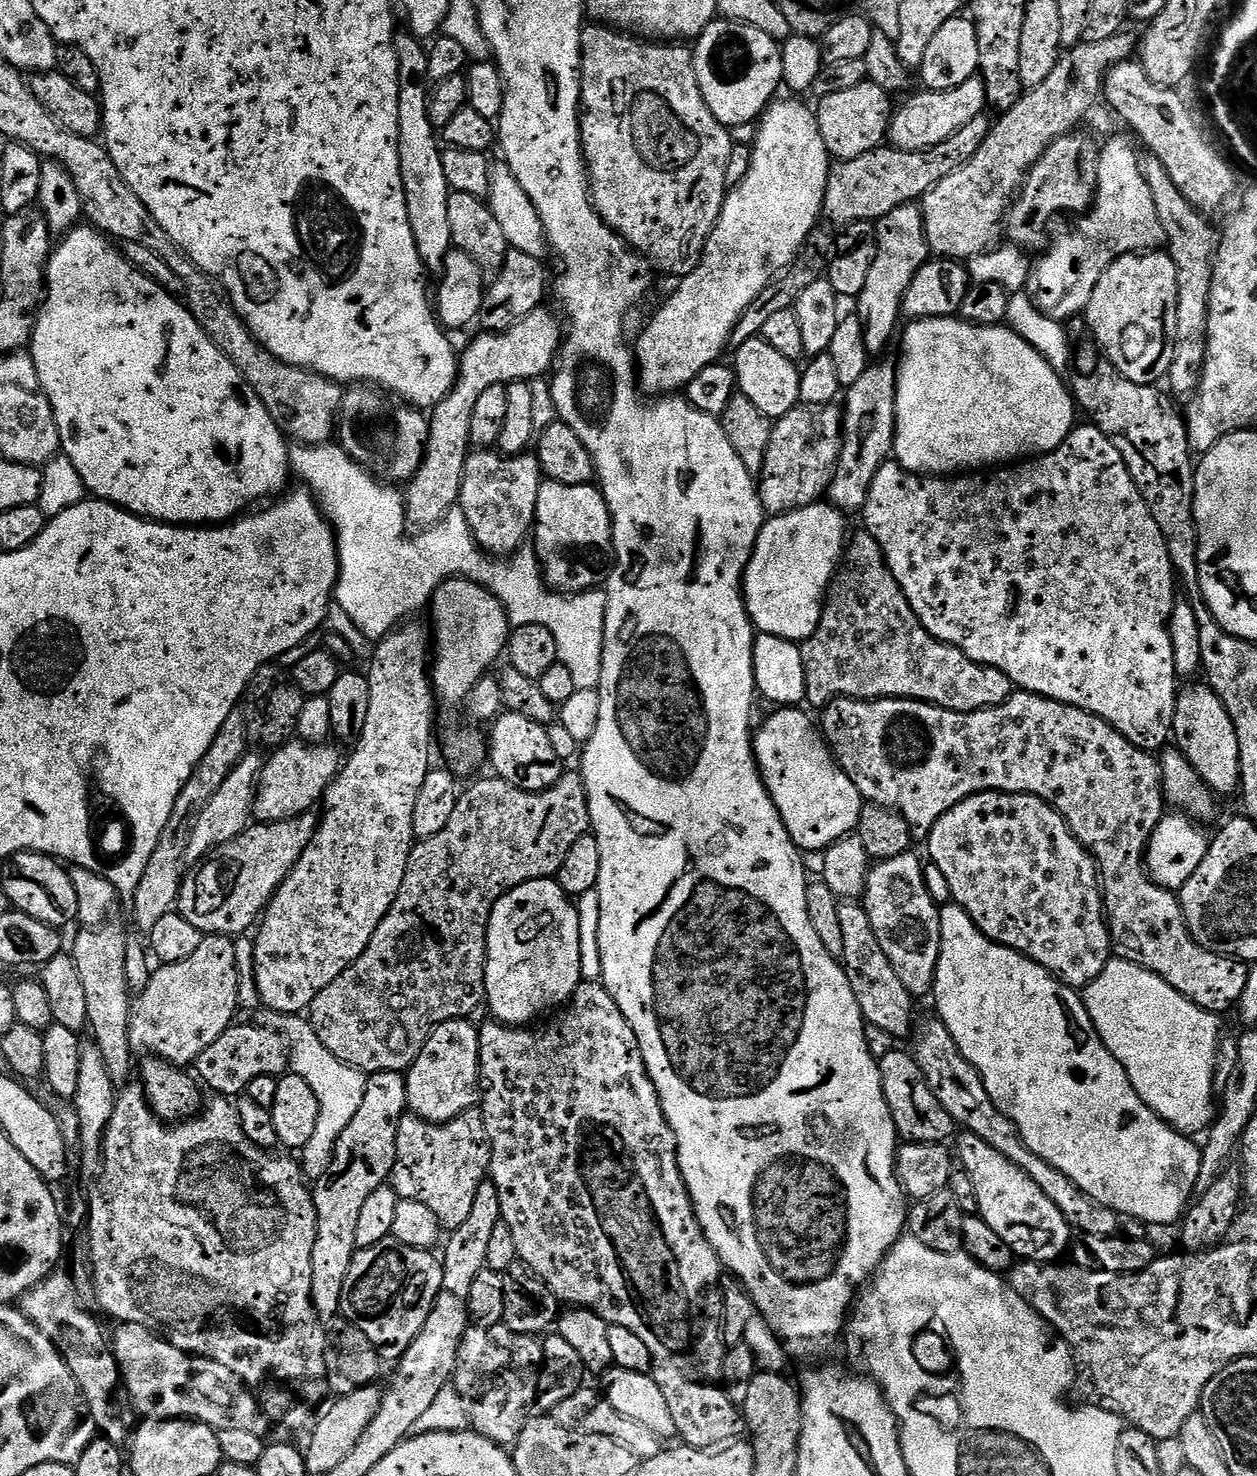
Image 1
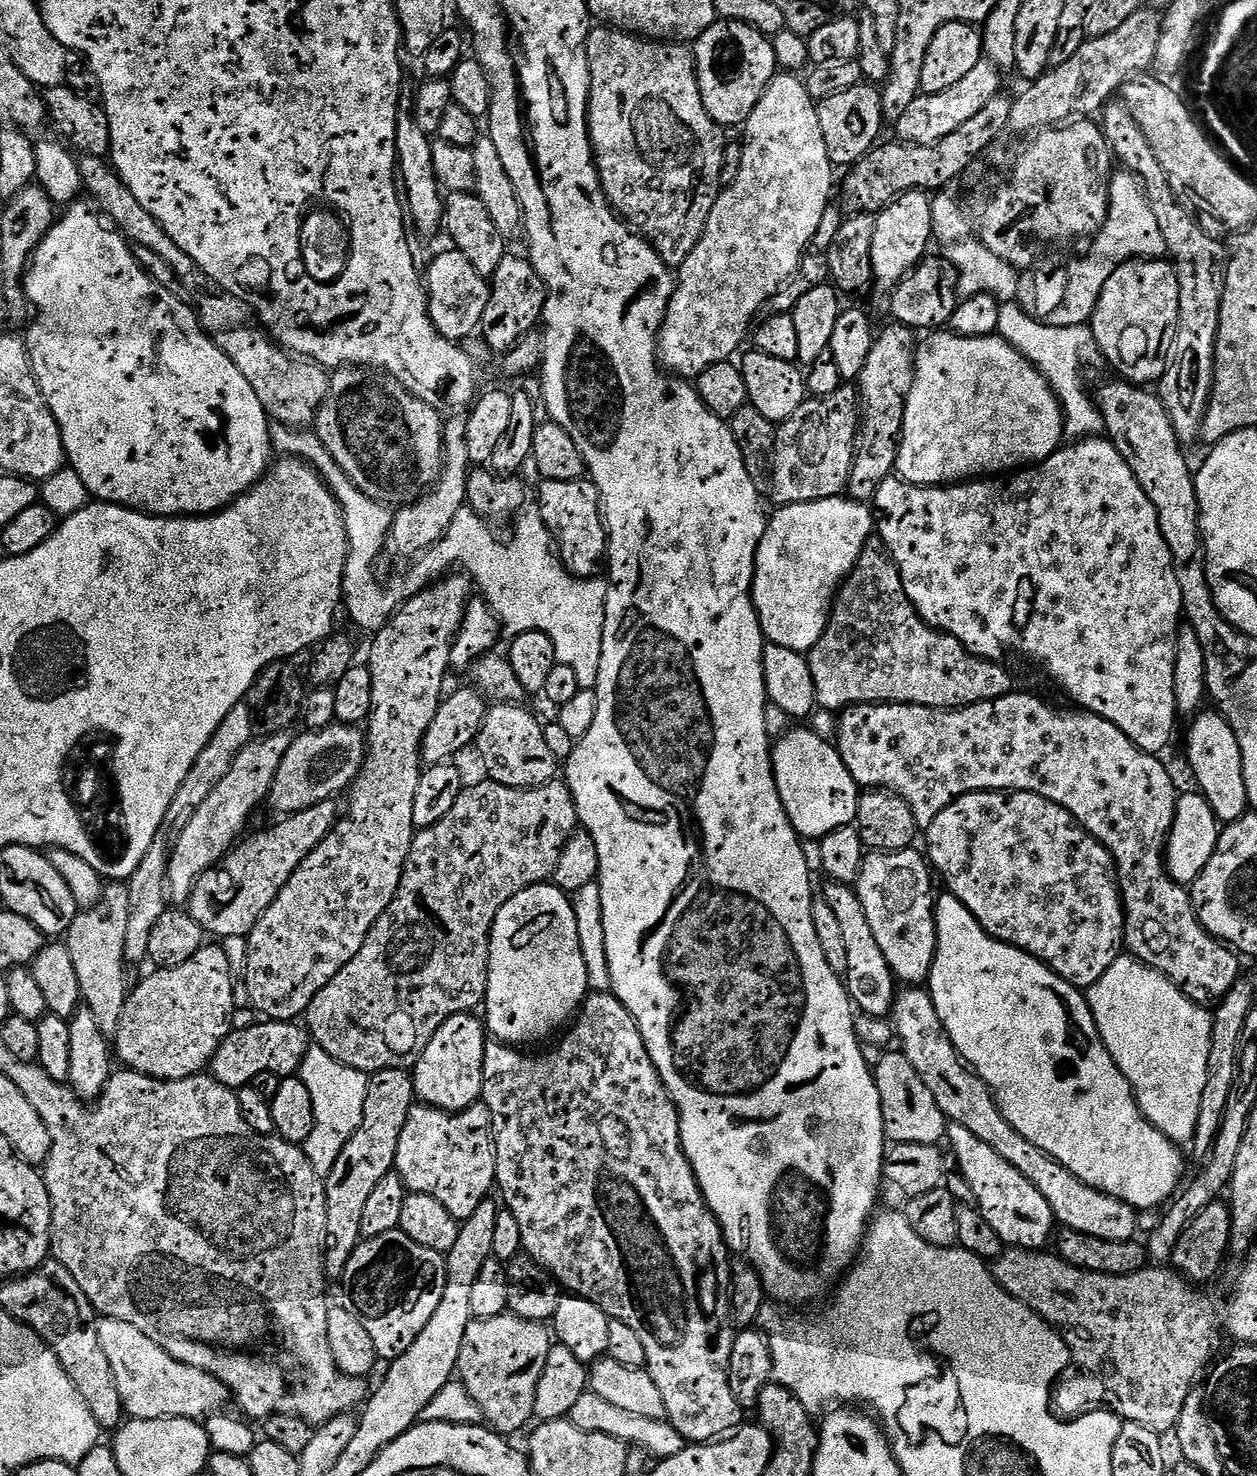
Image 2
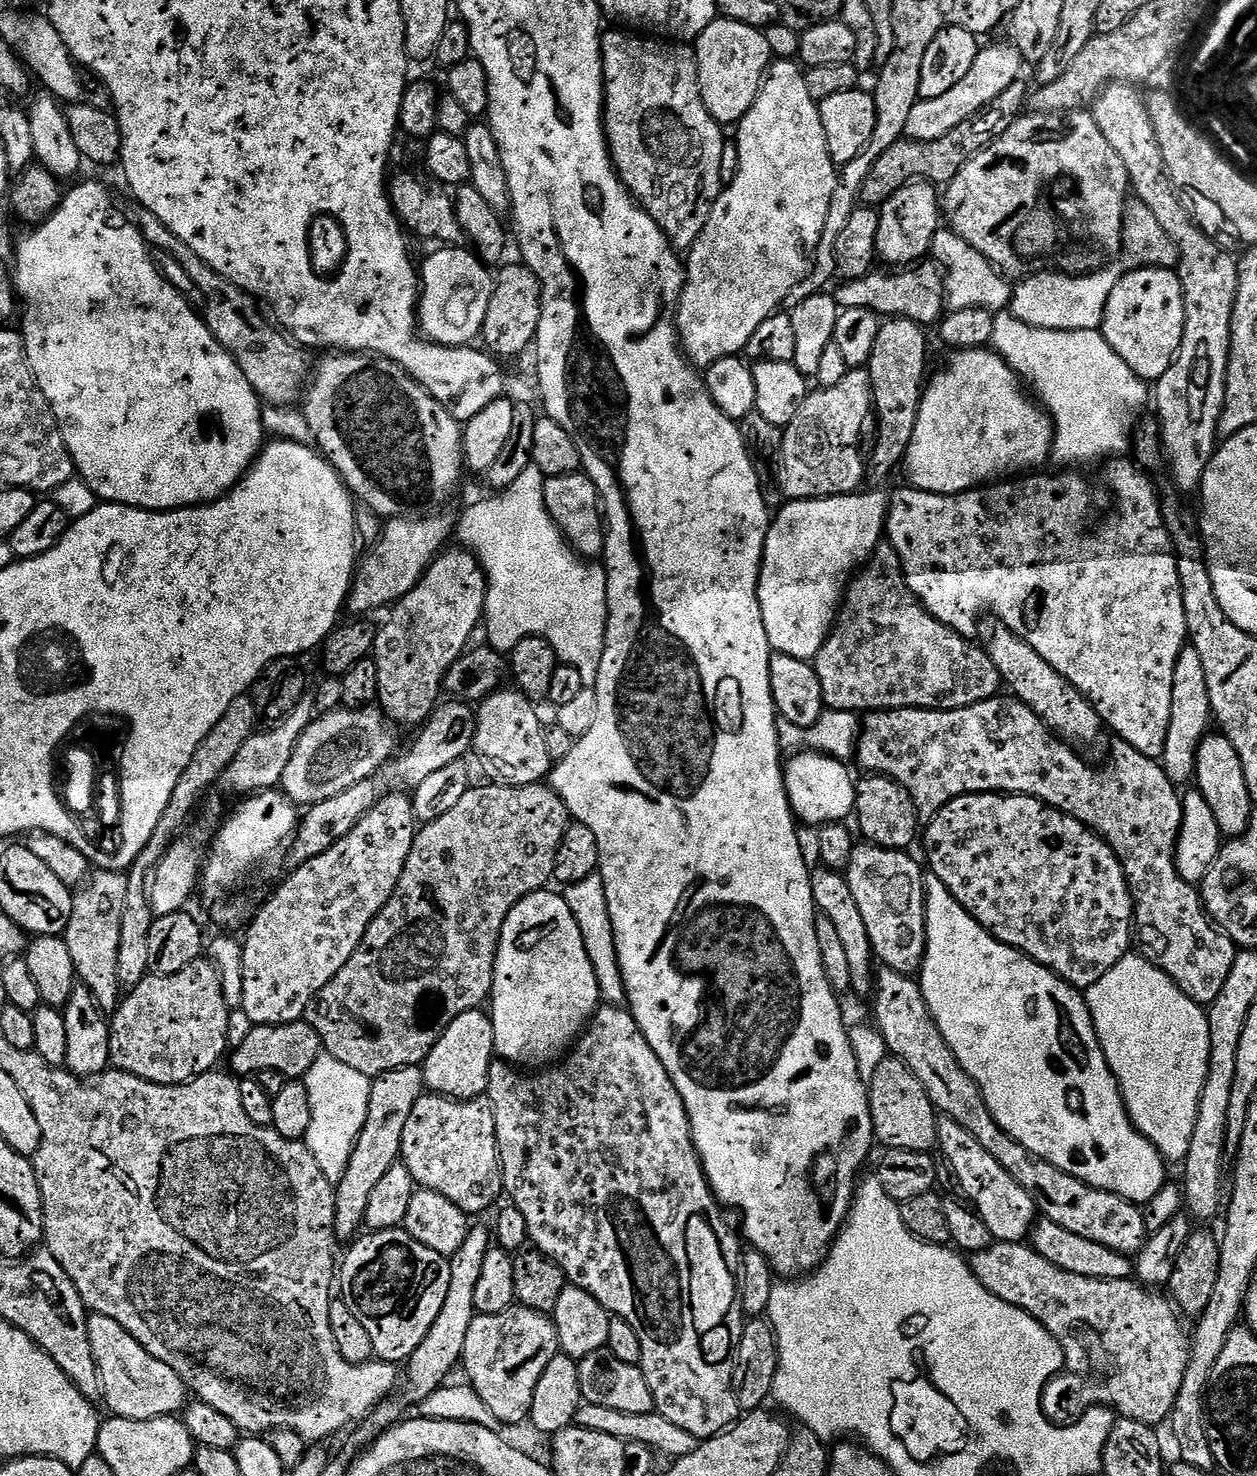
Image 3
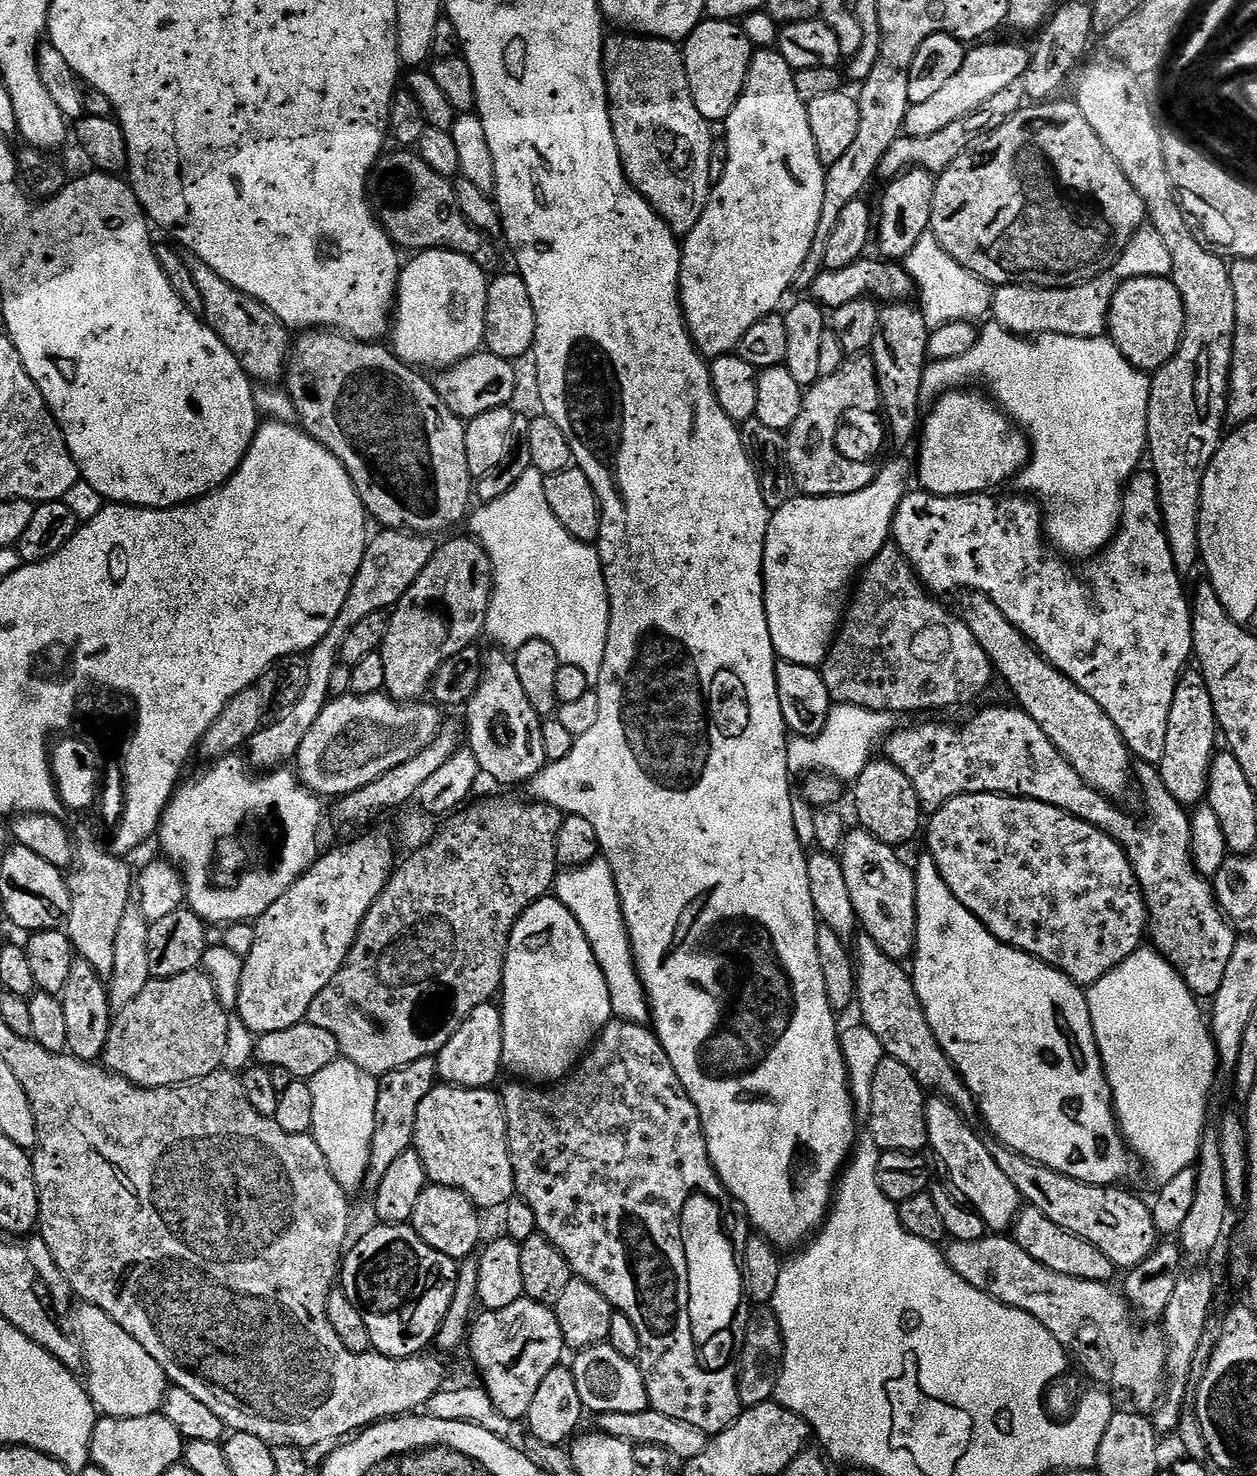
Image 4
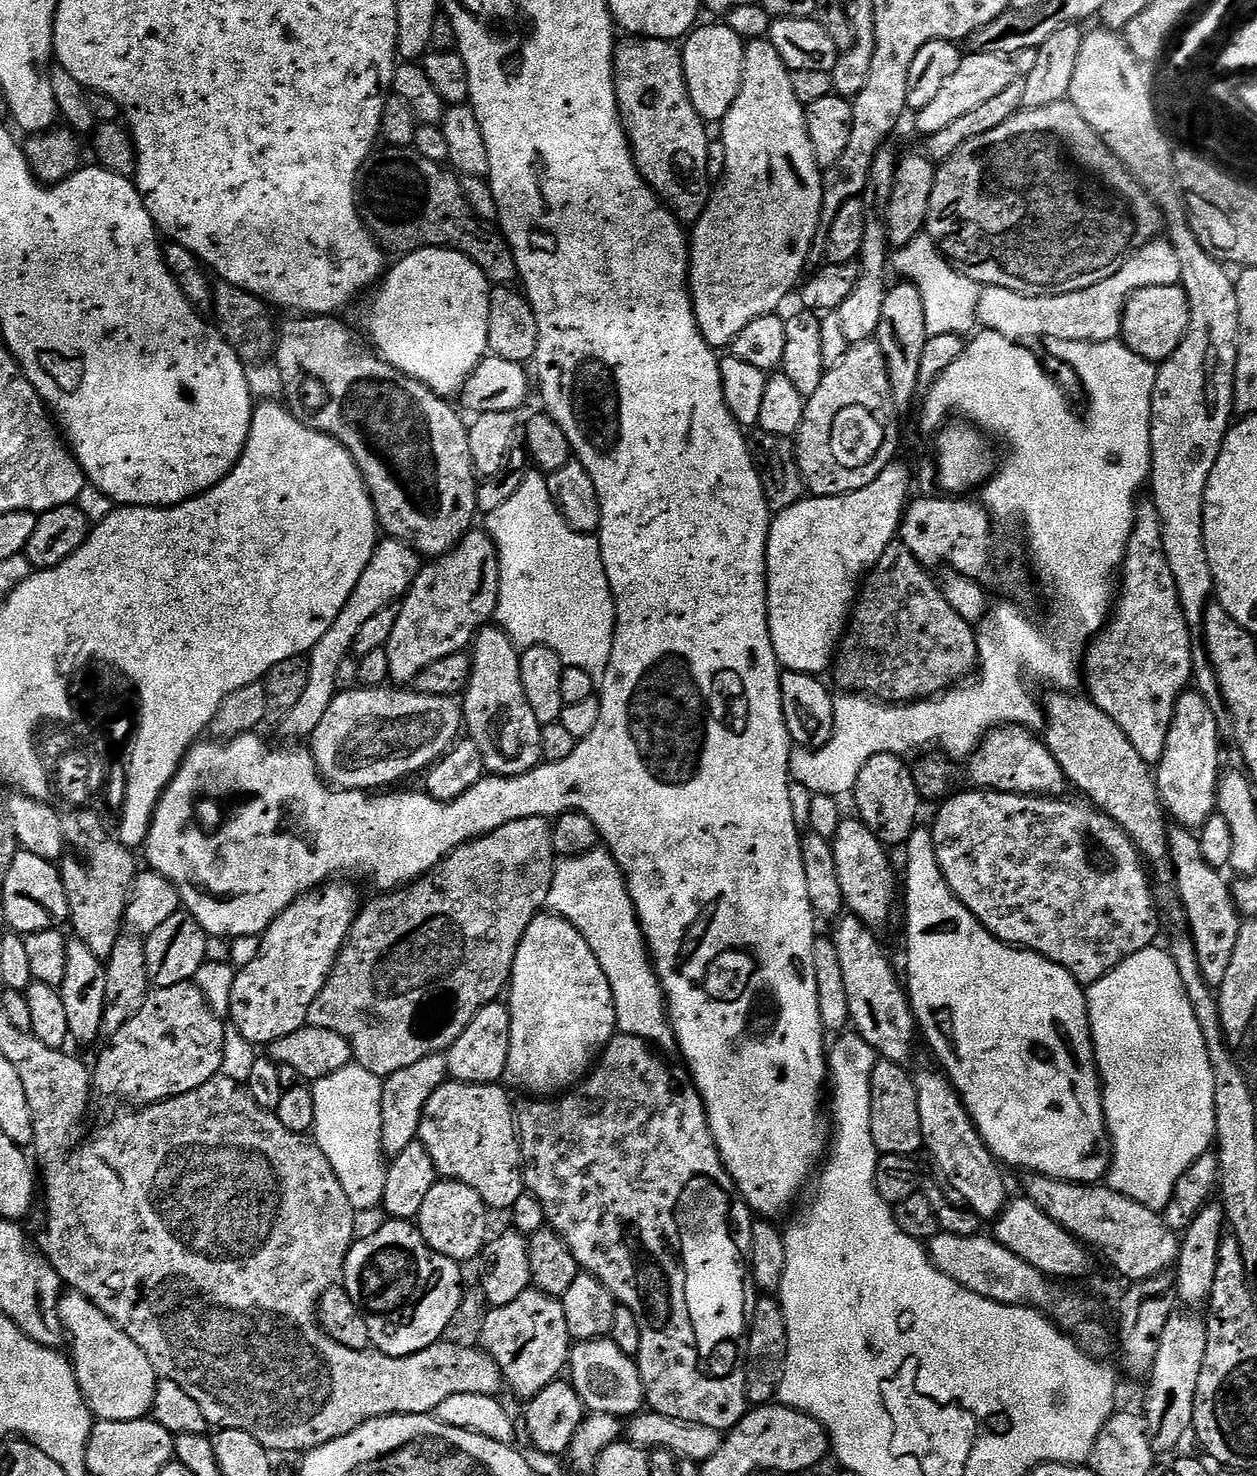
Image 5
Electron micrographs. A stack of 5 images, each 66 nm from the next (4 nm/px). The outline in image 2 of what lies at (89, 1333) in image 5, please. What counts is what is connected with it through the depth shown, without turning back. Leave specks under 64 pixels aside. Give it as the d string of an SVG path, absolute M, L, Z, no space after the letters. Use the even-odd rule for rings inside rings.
M103 1317L98 1323L98 1342L102 1342L110 1370L114 1370L114 1382L124 1411L133 1420L169 1420L172 1416L181 1416L199 1421L209 1414L219 1413L223 1409L220 1407L229 1403L230 1393L224 1383L215 1380L209 1372L170 1358L162 1346L150 1342L150 1338L130 1326L130 1322Z

